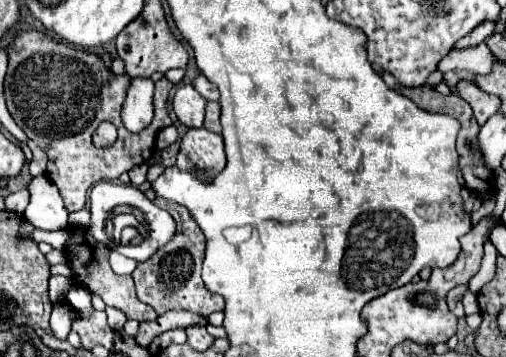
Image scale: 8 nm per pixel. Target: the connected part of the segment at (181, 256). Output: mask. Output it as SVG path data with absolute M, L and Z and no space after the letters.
M155 198L155 204L173 216L177 230L175 230L175 236L155 252L155 256L137 264L137 268L133 272L137 298L141 302L149 304L153 310L157 310L157 314L165 314L169 310L191 310L191 312L207 318L209 314L223 310L225 308L223 298L219 298L217 294L211 294L201 282L205 238L197 226L197 222L191 218L189 210L185 206L179 206L177 202Z

